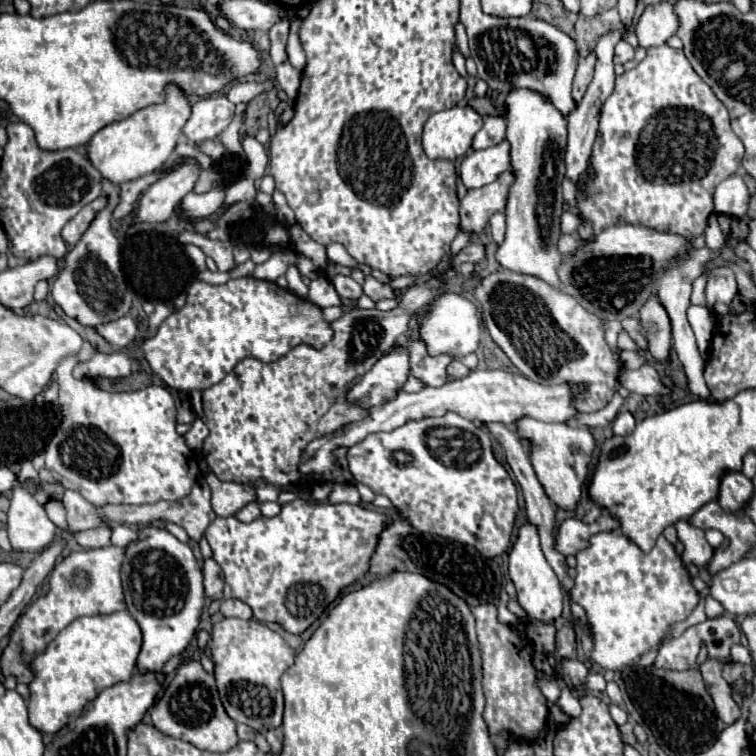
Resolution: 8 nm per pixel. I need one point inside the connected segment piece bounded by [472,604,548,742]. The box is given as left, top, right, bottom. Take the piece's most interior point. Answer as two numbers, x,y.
513,703

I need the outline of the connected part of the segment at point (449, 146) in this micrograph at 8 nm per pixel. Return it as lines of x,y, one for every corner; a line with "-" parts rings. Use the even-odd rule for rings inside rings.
454,106
436,112
424,126
424,152
430,158
456,160
470,150
472,138
480,128
482,116
470,106

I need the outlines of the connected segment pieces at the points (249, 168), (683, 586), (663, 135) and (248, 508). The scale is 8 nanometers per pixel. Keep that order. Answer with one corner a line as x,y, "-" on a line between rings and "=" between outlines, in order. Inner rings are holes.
244,134
242,148
246,154
246,174
252,180
260,180
266,174
266,166
268,166
268,156
264,152
264,144
260,144
250,134
=
598,532
598,534
592,534
588,540
588,546
576,554
576,578
570,590
570,600
580,604
586,612
586,620
594,642
592,662
602,666
604,670
620,670
626,664
632,664
634,660
638,660
638,656
648,652
652,646
656,646
660,638
666,636
670,624
686,620
690,612
698,606
700,594
692,586
692,578
682,558
664,536
656,540
656,546
652,548
652,552
644,554
638,546
630,544
630,540
626,540
620,534
=
670,46
648,48
646,58
634,70
616,76
616,88
602,106
600,130
588,160
594,168
594,180
582,180
580,176
578,184
582,182
584,196
580,196
580,190
576,192
576,208
592,224
594,236
608,226
634,224
694,240
704,234
706,222
714,212
714,188
738,172
742,158
744,144
730,128
726,106
694,72
684,52
=
251,502
236,513
236,518
241,522
249,523
261,516
258,503

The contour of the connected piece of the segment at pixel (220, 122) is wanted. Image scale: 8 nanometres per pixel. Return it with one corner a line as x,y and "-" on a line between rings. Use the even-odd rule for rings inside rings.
212,94
208,98
196,100
192,106
192,116
184,126
184,136
192,144
218,138
220,132
230,124
232,116
234,104
222,94

